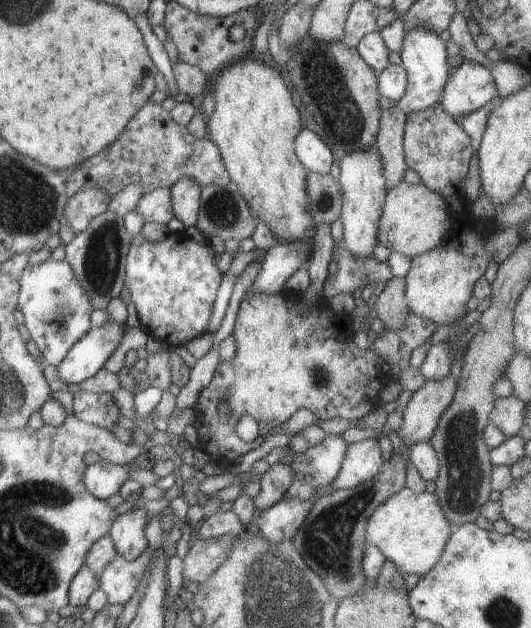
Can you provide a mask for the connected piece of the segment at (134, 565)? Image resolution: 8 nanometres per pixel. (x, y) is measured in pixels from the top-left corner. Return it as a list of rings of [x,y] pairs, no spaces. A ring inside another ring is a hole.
[[[147,548],[135,561],[127,561],[119,553],[109,561],[98,577],[109,604],[125,605],[133,597],[152,554],[153,550]]]

